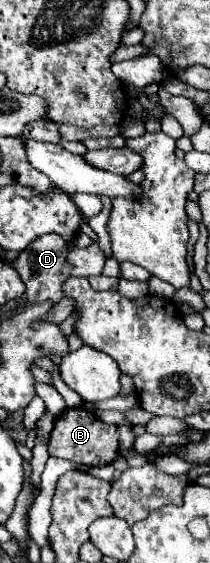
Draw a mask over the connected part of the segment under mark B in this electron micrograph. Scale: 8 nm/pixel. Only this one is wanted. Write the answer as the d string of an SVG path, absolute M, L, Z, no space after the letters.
M84 407L64 409L54 421L54 429L50 433L50 443L48 443L48 453L50 457L68 459L76 465L86 465L86 467L110 465L120 455L118 427L106 425L100 419L94 419L94 415L86 411Z

